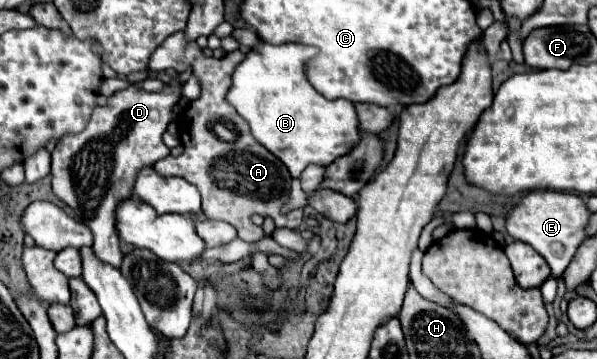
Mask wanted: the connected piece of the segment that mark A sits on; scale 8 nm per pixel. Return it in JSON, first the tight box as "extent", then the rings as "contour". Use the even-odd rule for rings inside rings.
{"extent":[155,43,303,243],"contour":[[[191,43],[191,67],[193,75],[201,81],[201,97],[193,101],[177,121],[183,153],[179,157],[165,157],[157,161],[155,169],[161,175],[177,175],[193,183],[201,193],[201,209],[207,219],[225,221],[237,229],[239,239],[255,243],[263,237],[263,229],[251,223],[251,215],[259,213],[263,217],[271,217],[277,227],[299,229],[303,209],[287,215],[281,213],[281,205],[289,199],[291,175],[273,153],[253,139],[245,119],[225,99],[231,87],[231,75],[243,59],[245,51],[227,53],[221,59],[205,57],[201,47]],[[213,131],[225,131],[225,141]]]}

